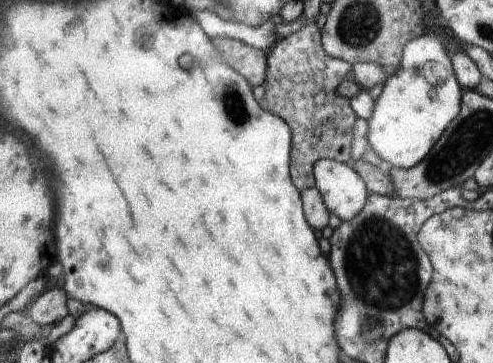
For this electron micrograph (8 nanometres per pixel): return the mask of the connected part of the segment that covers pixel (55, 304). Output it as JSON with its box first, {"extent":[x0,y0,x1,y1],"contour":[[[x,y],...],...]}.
{"extent":[28,287,71,330],"contour":[[[65,287],[43,291],[38,299],[29,304],[28,315],[43,329],[48,330],[71,314],[70,298]]]}

